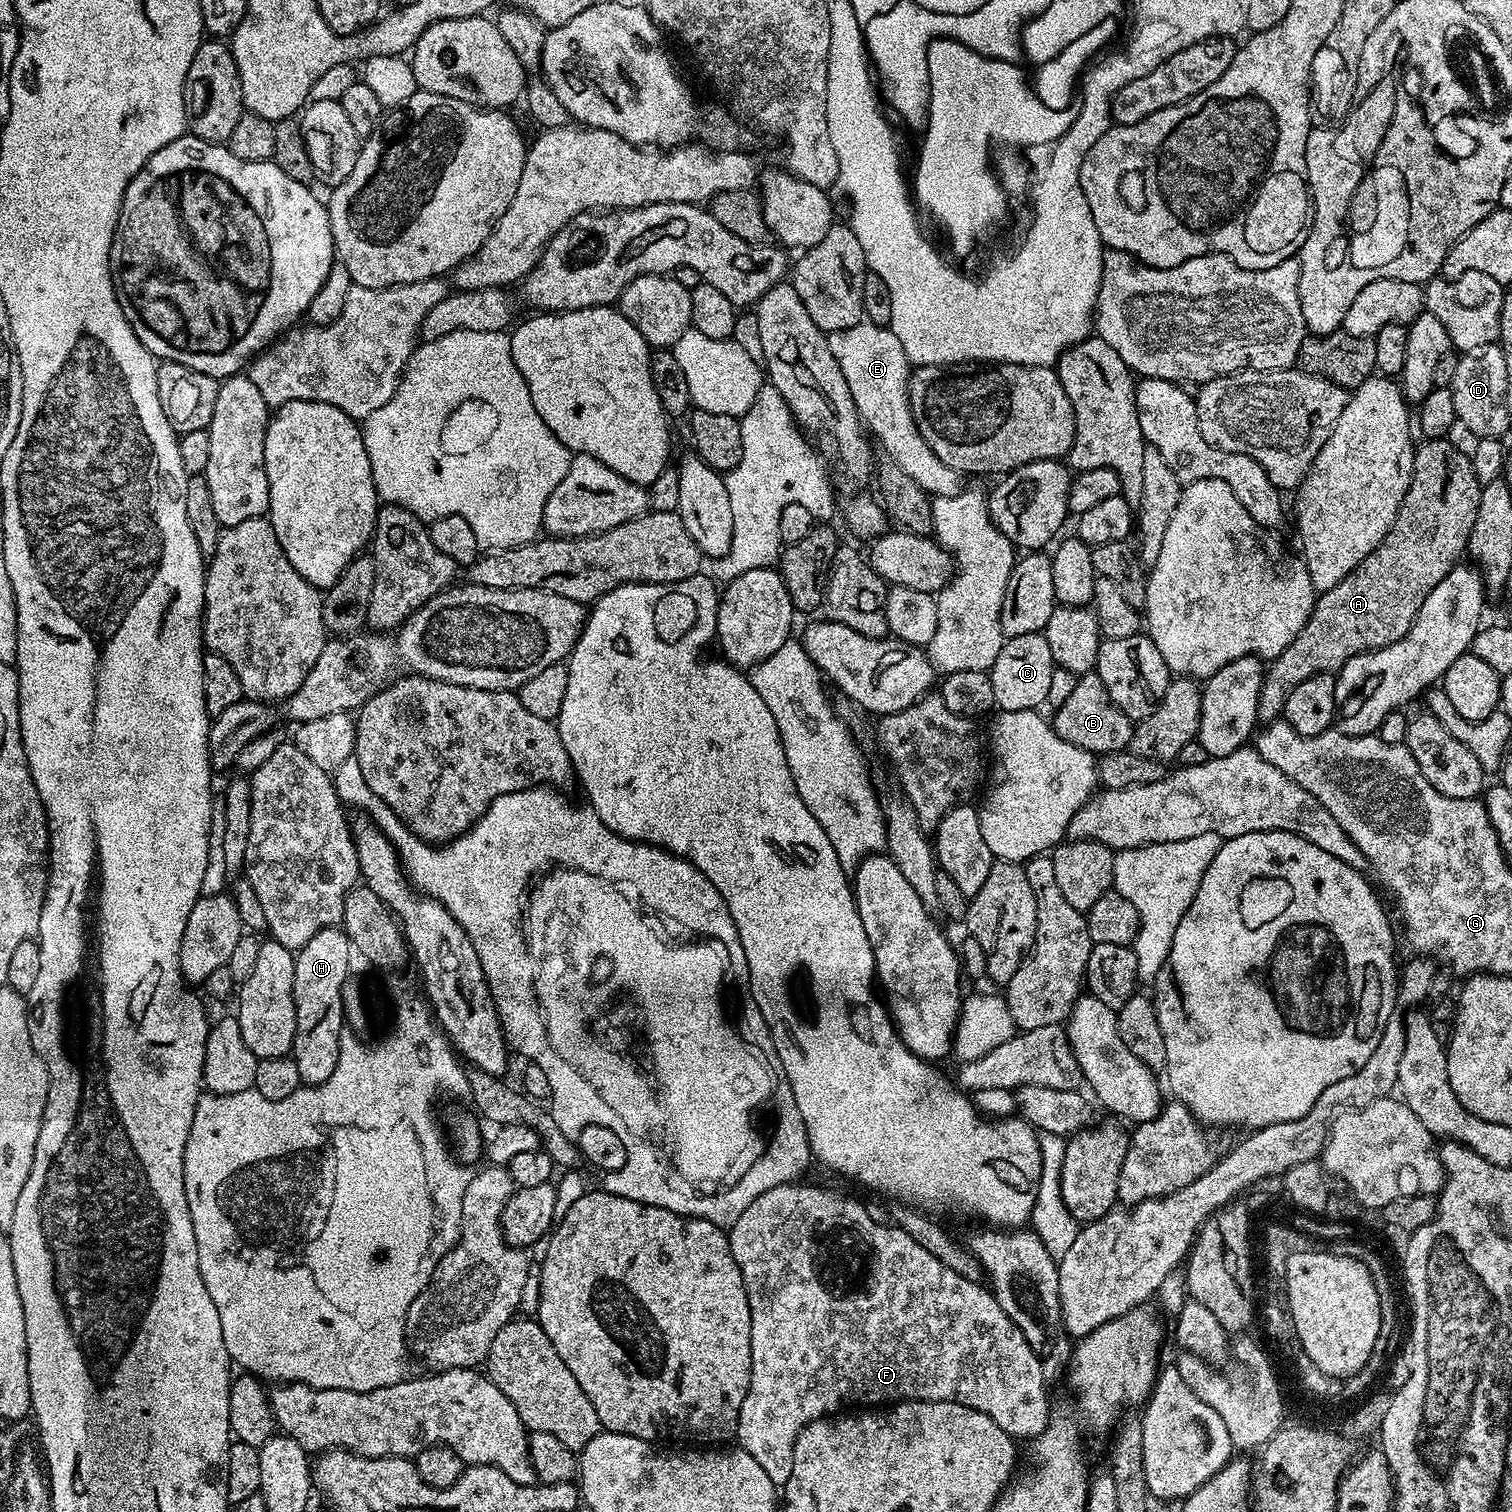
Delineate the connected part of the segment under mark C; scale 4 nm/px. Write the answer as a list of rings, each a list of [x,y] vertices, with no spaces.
[[[1043,632],[1009,636],[990,670],[996,708],[1000,712],[1036,710],[1047,701],[1050,694],[1050,674],[1054,665],[1050,645],[1046,643]]]

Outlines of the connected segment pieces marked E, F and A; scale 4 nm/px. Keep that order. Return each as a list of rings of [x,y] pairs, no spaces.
[[[861,322],[858,326],[847,330],[827,333],[827,338],[830,354],[834,354],[838,367],[846,378],[846,386],[850,386],[850,398],[854,398],[854,406],[858,410],[863,427],[871,433],[874,440],[876,435],[875,443],[877,445],[880,443],[884,447],[883,455],[898,462],[898,466],[902,466],[902,470],[906,470],[906,474],[910,474],[910,478],[914,478],[914,482],[918,482],[918,486],[922,486],[922,490],[933,497],[949,496],[961,491],[961,473],[944,464],[942,458],[934,454],[934,450],[926,444],[926,438],[922,438],[916,420],[912,416],[912,403],[908,397],[910,365],[906,358],[906,350],[902,350],[902,342],[898,342],[891,327]]]
[[[789,1182],[774,1186],[774,1190],[766,1190],[766,1194],[754,1198],[746,1210],[742,1210],[742,1218],[734,1222],[728,1232],[730,1250],[734,1254],[734,1262],[738,1262],[738,1270],[742,1270],[742,1282],[746,1286],[746,1294],[750,1302],[750,1390],[746,1394],[746,1402],[742,1402],[742,1410],[738,1418],[738,1430],[735,1439],[739,1447],[766,1470],[767,1477],[777,1486],[783,1486],[794,1470],[794,1442],[798,1434],[810,1422],[820,1420],[823,1416],[831,1416],[841,1411],[840,1404],[852,1406],[884,1406],[889,1402],[901,1400],[953,1400],[959,1404],[970,1406],[979,1412],[985,1412],[1006,1434],[1013,1438],[1028,1436],[1035,1438],[1048,1428],[1048,1388],[1044,1378],[1044,1365],[1040,1357],[1026,1342],[1024,1332],[998,1306],[996,1297],[983,1283],[967,1281],[934,1258],[933,1254],[924,1250],[918,1242],[914,1242],[906,1234],[891,1223],[879,1224],[862,1205],[848,1196],[839,1196],[828,1188],[815,1188],[804,1182]]]
[[[1447,438],[1425,440],[1416,448],[1412,481],[1386,538],[1382,538],[1381,544],[1348,577],[1342,578],[1333,589],[1317,595],[1316,605],[1298,638],[1294,638],[1294,642],[1290,642],[1290,646],[1267,665],[1258,698],[1261,721],[1271,722],[1283,717],[1286,698],[1290,698],[1290,690],[1294,690],[1298,682],[1306,682],[1306,678],[1323,672],[1335,674],[1350,658],[1390,646],[1408,633],[1418,610],[1422,610],[1422,602],[1426,602],[1426,594],[1430,594],[1430,590],[1434,590],[1434,586],[1438,586],[1438,582],[1461,563],[1470,530],[1474,530],[1481,487],[1474,474],[1471,456],[1462,454],[1462,450],[1454,450]]]

